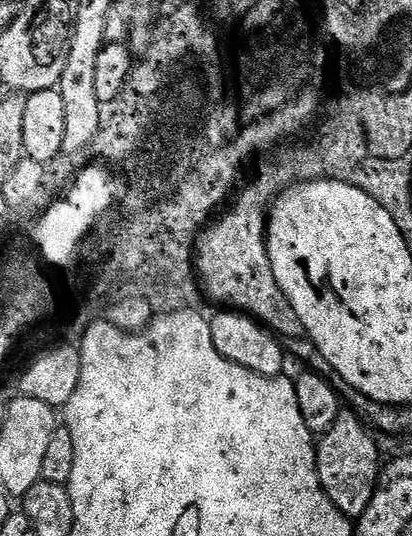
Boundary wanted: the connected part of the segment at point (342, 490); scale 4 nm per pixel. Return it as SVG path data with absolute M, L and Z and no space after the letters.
M342 411L326 433L317 442L318 474L324 491L336 503L345 517L356 519L372 503L372 495L378 490L380 464L375 434L353 411Z

